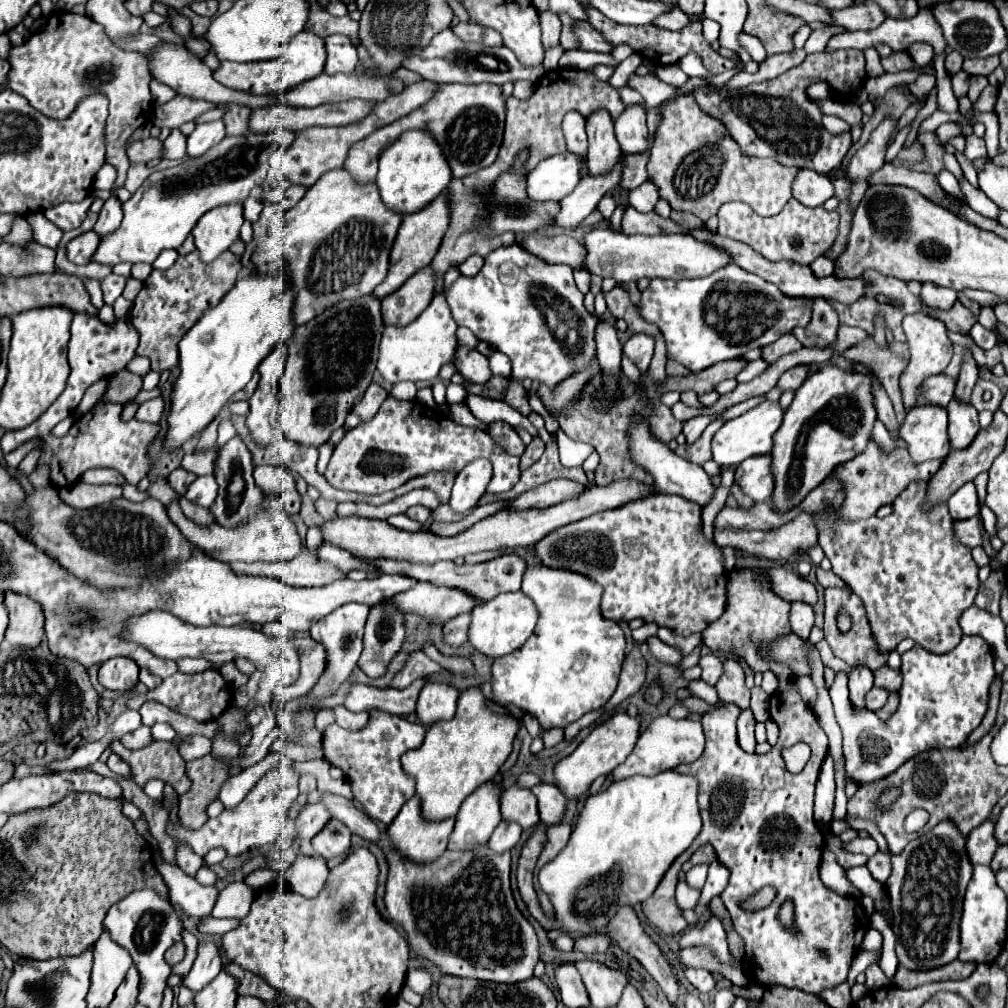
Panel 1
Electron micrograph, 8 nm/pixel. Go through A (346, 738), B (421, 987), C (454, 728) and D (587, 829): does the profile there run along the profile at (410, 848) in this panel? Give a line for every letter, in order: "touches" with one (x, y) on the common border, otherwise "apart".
A: touches (399, 809)
B: apart
C: touches (423, 815)
D: apart

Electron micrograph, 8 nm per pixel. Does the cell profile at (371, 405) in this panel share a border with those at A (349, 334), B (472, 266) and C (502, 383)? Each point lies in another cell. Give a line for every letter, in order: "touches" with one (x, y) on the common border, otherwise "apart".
A: touches (356, 403)
B: apart
C: apart

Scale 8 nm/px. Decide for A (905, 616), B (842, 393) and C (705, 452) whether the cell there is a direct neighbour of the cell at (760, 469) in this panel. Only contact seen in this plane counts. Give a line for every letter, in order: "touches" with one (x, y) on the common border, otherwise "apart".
A: touches (762, 501)
B: touches (772, 476)
C: apart

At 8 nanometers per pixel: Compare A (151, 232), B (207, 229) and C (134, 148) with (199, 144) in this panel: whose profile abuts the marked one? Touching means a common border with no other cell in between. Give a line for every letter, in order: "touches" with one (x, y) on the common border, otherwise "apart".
A: touches (209, 149)
B: apart
C: apart

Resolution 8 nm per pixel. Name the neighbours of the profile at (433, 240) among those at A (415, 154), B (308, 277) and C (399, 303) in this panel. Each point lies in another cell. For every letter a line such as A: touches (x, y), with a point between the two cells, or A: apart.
A: touches (425, 205)
B: touches (389, 256)
C: touches (405, 281)

